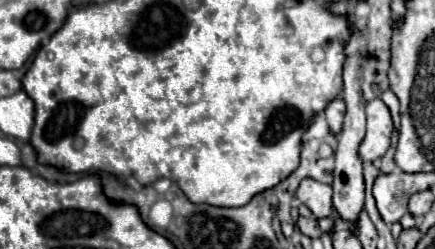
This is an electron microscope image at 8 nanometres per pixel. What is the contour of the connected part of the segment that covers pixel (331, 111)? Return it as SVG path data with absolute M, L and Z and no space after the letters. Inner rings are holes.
M340 97L332 99L328 105L326 105L326 119L328 119L328 125L332 129L332 133L340 133L342 129L342 119L344 119L344 101Z

